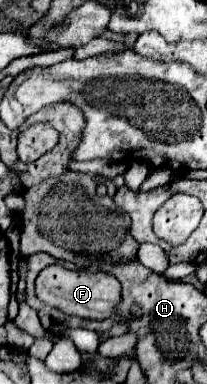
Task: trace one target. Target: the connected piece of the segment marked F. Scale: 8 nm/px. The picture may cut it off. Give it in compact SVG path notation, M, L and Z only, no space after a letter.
M59 264L47 266L35 282L35 292L41 302L51 308L57 308L65 314L79 318L103 318L113 316L121 304L121 284L109 272L85 272L85 270L67 270Z

